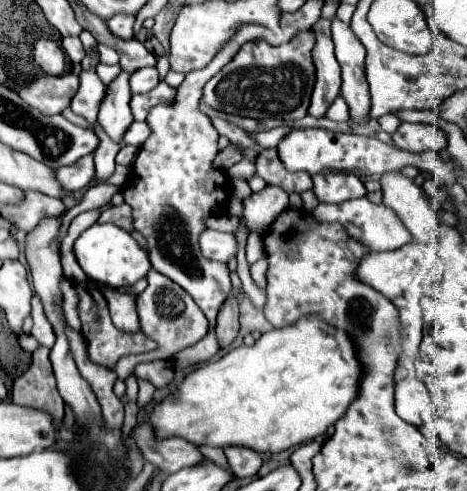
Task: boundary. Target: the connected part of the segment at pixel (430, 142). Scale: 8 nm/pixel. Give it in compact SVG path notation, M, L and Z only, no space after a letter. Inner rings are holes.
M402 123L392 135L396 147L422 153L422 151L442 151L448 145L446 133L430 123Z

